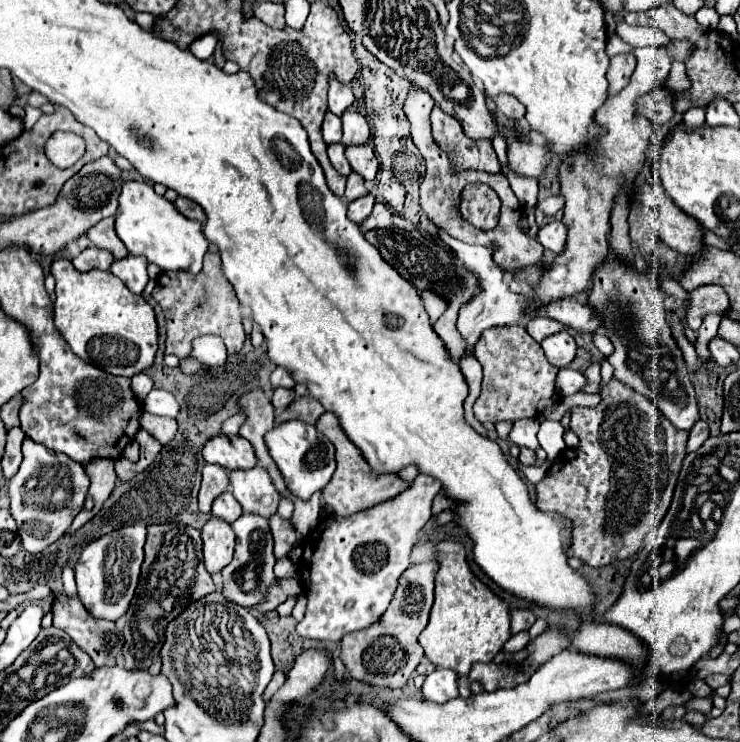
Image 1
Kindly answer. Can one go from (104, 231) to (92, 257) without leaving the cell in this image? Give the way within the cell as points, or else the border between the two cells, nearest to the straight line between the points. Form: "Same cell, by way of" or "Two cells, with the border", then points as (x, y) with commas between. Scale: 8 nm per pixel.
Two cells, with the border (92, 245), (98, 247), (98, 249), (104, 249), (104, 251), (109, 251), (115, 257), (115, 260)

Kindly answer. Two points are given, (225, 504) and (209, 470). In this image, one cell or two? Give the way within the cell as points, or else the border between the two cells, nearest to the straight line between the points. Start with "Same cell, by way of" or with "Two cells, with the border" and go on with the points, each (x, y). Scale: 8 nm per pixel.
Two cells, with the border (211, 514), (213, 502), (220, 495), (223, 495), (226, 491), (229, 490)

